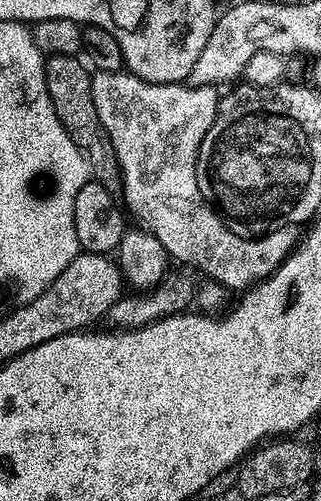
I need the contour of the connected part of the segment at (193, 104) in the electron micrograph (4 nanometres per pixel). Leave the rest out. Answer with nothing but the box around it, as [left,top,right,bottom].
[91,70,301,292]

